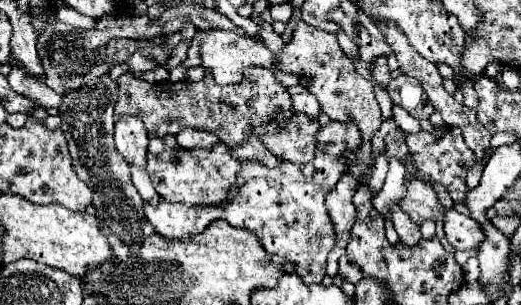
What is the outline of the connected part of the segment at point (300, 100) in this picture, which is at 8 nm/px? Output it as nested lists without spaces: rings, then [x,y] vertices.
[[[300,84],[298,86],[292,86],[288,88],[290,92],[290,98],[292,98],[292,106],[296,112],[302,112],[302,114],[308,114],[310,118],[316,118],[320,114],[320,106],[316,102],[316,98],[306,90],[302,88]]]

